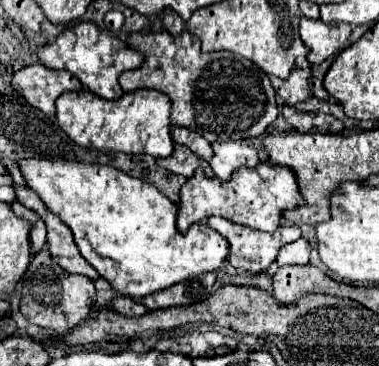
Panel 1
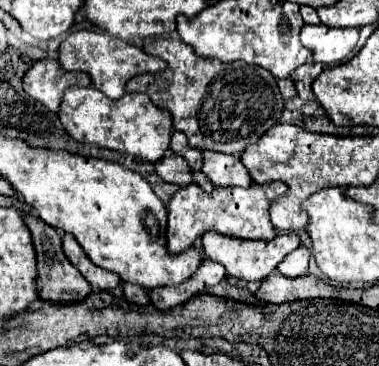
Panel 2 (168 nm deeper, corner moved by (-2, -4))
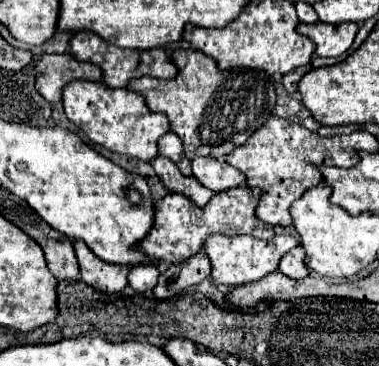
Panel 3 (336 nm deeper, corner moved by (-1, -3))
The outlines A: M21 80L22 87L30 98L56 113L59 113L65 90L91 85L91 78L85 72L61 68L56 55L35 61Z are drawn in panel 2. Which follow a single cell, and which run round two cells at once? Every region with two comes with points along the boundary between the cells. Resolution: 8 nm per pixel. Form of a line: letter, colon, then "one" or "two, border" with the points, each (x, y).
A: one

